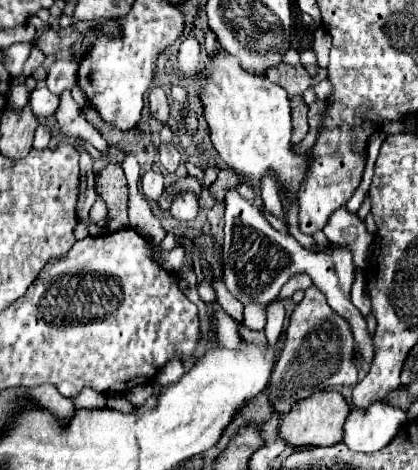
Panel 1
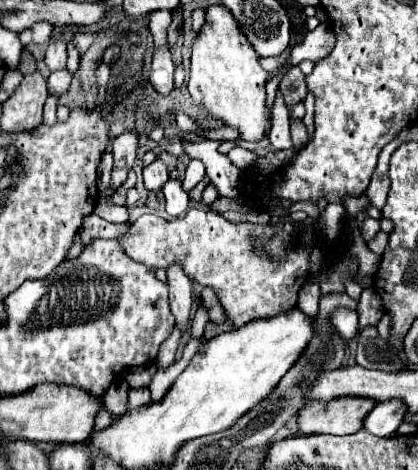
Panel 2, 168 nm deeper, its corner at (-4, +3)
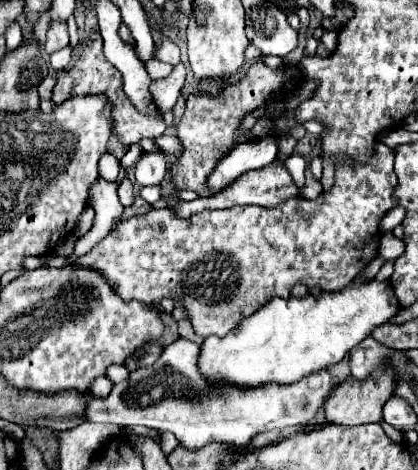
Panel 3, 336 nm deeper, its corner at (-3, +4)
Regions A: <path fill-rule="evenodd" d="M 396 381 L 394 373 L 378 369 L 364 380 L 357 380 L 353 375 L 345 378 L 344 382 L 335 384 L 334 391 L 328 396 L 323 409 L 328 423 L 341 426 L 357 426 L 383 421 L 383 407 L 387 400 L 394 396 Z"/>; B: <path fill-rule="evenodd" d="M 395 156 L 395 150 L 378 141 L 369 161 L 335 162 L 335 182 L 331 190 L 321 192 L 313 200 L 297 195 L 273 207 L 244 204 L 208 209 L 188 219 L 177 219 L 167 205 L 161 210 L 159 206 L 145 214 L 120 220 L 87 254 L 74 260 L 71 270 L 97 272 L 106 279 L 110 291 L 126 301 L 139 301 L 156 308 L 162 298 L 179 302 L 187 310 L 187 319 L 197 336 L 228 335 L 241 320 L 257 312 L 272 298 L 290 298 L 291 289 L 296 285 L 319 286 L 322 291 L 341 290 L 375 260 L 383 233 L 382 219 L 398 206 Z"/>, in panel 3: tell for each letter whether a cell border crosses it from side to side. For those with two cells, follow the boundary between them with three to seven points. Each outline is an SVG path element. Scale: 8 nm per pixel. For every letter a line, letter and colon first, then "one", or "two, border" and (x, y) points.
A: one
B: one

